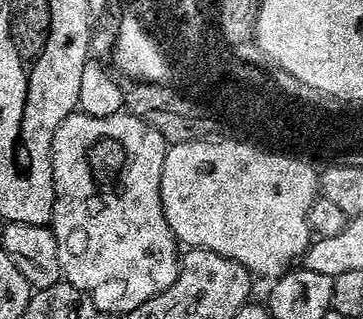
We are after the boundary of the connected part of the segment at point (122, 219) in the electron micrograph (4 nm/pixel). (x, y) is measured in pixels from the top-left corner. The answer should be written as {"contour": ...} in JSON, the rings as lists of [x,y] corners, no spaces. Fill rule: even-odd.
{"contour":[[[75,111],[56,127],[50,156],[54,172],[52,228],[60,247],[63,278],[72,287],[95,291],[101,285],[126,285],[138,303],[172,287],[178,277],[180,245],[168,227],[160,195],[167,148],[168,141],[162,138],[160,130],[127,111],[103,117]]]}

